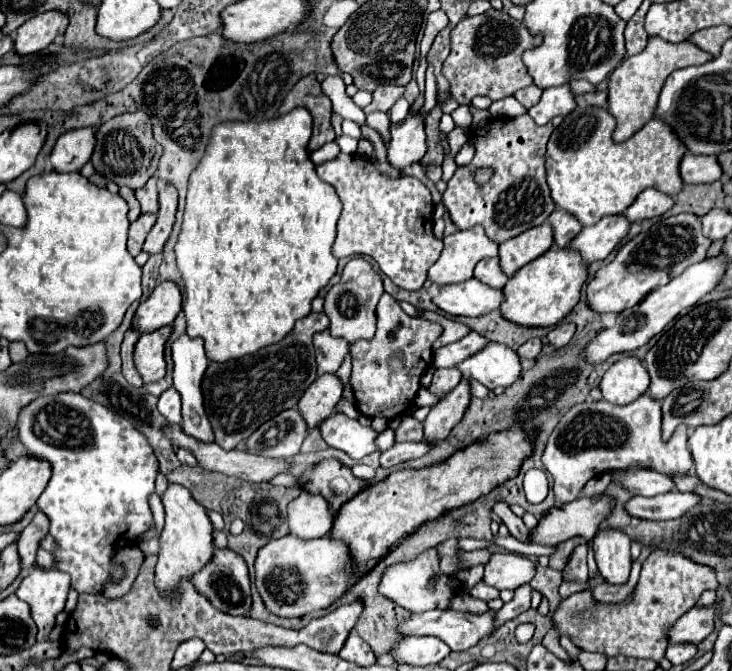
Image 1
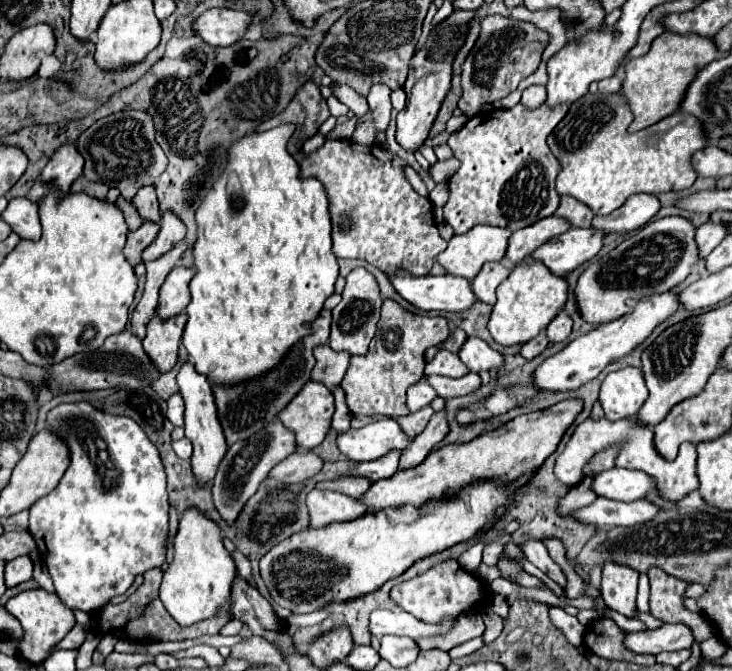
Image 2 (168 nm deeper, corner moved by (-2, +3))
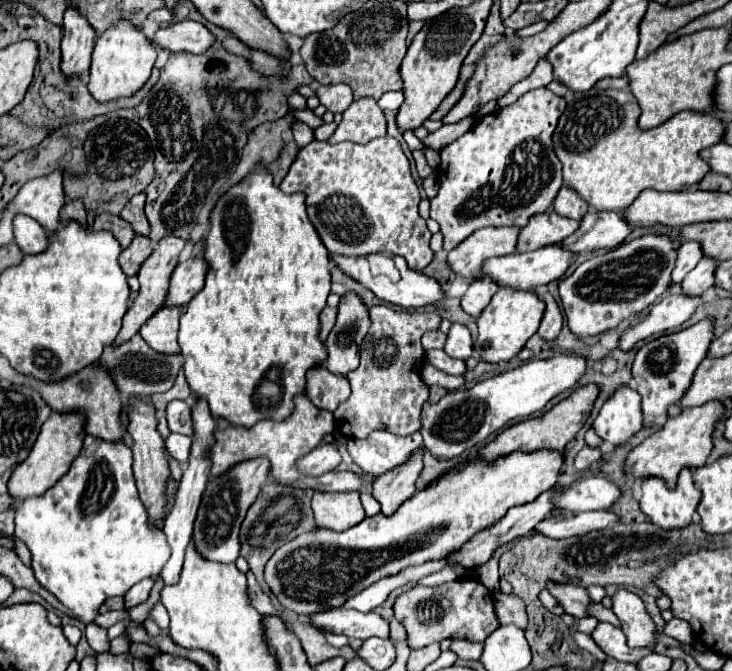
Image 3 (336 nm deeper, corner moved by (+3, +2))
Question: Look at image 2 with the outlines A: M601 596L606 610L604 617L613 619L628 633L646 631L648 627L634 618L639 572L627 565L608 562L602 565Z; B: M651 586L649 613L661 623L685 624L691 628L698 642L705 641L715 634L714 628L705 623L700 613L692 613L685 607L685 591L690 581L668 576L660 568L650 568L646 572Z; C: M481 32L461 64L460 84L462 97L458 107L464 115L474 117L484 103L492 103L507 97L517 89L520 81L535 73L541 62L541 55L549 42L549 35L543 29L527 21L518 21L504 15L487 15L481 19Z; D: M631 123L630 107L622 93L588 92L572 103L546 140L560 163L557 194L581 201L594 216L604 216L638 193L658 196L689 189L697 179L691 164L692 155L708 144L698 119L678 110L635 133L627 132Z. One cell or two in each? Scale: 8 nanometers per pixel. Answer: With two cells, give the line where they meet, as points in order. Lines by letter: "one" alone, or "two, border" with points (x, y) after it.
A: two, border (607, 608), (617, 610), (626, 617), (633, 617)
B: one
C: one
D: one

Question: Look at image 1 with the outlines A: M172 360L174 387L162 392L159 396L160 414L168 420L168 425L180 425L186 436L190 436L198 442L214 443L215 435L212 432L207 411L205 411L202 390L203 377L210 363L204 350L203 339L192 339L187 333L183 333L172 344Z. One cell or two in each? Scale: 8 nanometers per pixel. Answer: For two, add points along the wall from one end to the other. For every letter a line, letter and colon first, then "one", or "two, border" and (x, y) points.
A: two, border (174, 386), (174, 389), (179, 394), (180, 424)

